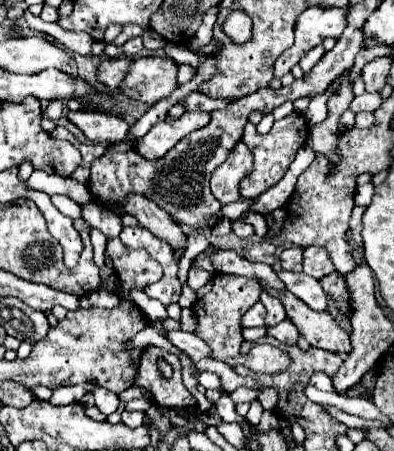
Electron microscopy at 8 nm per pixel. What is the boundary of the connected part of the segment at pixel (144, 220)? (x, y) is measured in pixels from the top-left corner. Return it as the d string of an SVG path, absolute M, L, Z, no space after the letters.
M133 194L121 204L121 208L123 208L123 212L133 214L141 226L145 226L151 234L155 234L155 238L163 238L165 242L169 242L173 252L187 248L187 236L179 228L179 224L175 224L169 218L169 214L163 212L149 198L145 198L141 194Z

